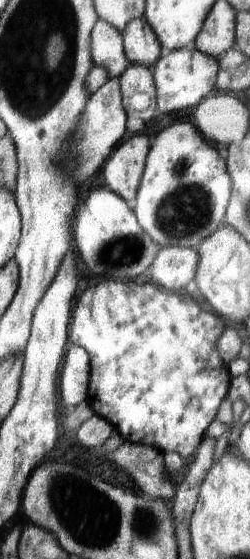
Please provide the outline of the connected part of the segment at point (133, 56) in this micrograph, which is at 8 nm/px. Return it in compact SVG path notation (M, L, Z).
M144 17L133 18L128 23L122 33L122 40L130 64L141 64L152 69L161 57L161 44Z

